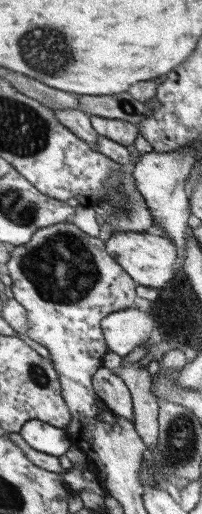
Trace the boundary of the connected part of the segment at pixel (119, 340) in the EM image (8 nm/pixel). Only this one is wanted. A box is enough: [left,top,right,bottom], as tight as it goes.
[103,308,156,358]

